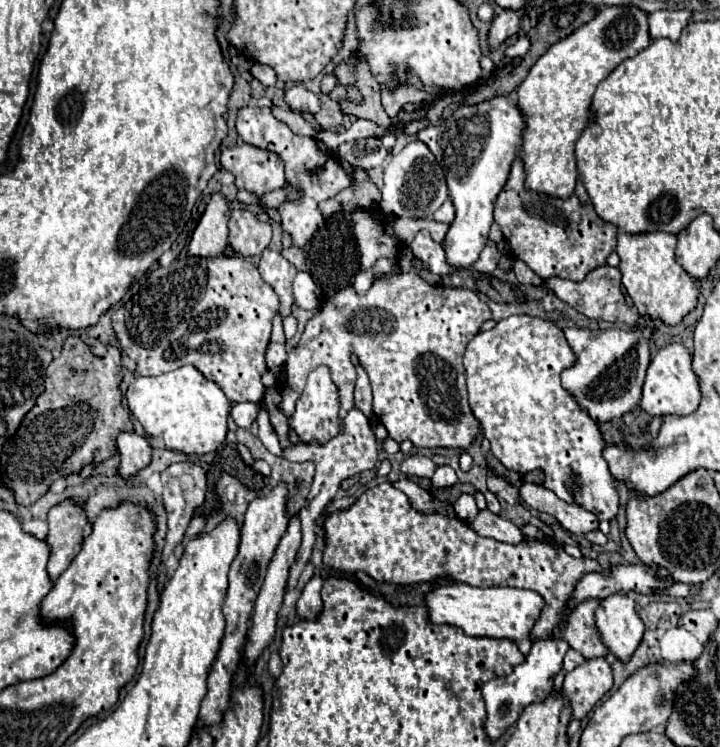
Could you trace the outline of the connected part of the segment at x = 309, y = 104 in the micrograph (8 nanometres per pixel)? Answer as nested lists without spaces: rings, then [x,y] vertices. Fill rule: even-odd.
[[[294,86],[294,88],[286,90],[286,98],[284,100],[296,112],[302,110],[302,112],[316,114],[320,110],[320,98],[314,92],[306,90],[304,86]]]

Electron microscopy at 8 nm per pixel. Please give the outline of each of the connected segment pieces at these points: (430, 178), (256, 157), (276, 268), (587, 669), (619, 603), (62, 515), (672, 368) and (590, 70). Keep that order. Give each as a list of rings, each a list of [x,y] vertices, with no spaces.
[[[412,140],[402,152],[394,154],[384,168],[384,188],[380,200],[380,210],[384,214],[394,214],[398,218],[428,218],[442,206],[446,198],[448,188],[444,172],[428,146],[420,140]]]
[[[246,142],[226,148],[220,156],[222,166],[234,174],[236,188],[264,194],[284,186],[284,164],[278,154],[258,150]]]
[[[266,248],[262,252],[262,260],[258,264],[262,278],[276,290],[276,294],[280,296],[280,316],[286,318],[290,316],[290,308],[292,308],[292,280],[296,276],[296,268],[276,250]]]
[[[592,658],[576,666],[564,678],[564,696],[572,704],[572,716],[582,720],[612,688],[612,666],[606,658]]]
[[[610,594],[600,600],[596,610],[596,626],[604,644],[622,662],[634,654],[644,634],[644,624],[636,614],[636,604],[626,594]]]
[[[66,498],[58,502],[48,512],[48,544],[52,546],[52,554],[48,560],[48,574],[56,580],[78,554],[82,544],[82,532],[88,526],[86,510],[74,500]]]
[[[668,344],[660,348],[648,366],[640,408],[650,416],[692,414],[700,406],[700,398],[700,384],[692,370],[692,354],[688,352],[688,348],[682,344]]]
[[[606,6],[596,10],[596,16],[574,30],[570,36],[558,40],[548,52],[532,66],[526,80],[518,86],[518,106],[526,116],[526,132],[522,144],[522,160],[526,168],[526,188],[544,192],[558,198],[570,198],[578,178],[578,166],[574,146],[586,128],[598,130],[596,112],[592,110],[592,94],[596,86],[626,58],[636,56],[640,50],[650,46],[648,14],[636,6]]]

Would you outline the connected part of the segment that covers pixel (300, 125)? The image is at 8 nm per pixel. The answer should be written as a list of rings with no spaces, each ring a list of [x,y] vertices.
[[[272,106],[272,114],[274,114],[278,120],[282,120],[284,124],[288,124],[294,134],[300,134],[300,136],[316,136],[316,132],[318,132],[310,122],[306,122],[306,120],[300,116],[300,114],[296,114],[296,112],[282,110],[282,108],[278,108],[278,106]]]

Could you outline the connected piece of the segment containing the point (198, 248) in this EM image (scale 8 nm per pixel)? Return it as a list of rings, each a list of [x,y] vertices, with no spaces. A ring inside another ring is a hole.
[[[222,192],[212,194],[188,246],[190,256],[218,256],[228,246],[228,214],[230,206]]]

